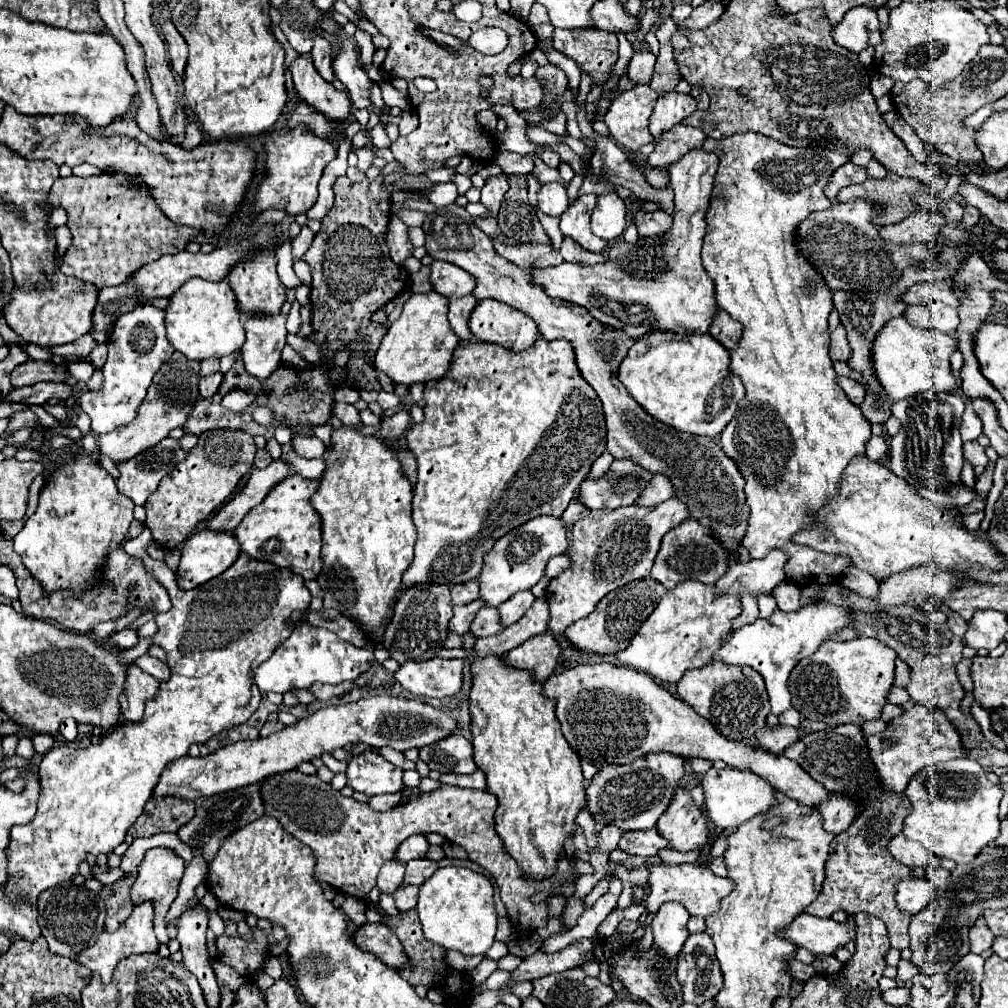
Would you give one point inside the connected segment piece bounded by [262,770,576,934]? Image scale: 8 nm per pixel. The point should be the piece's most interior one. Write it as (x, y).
(351, 841)

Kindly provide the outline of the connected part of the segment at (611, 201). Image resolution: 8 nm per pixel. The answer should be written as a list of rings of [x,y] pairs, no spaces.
[[[604,194],[592,212],[592,232],[608,242],[626,230],[626,206],[618,194]]]

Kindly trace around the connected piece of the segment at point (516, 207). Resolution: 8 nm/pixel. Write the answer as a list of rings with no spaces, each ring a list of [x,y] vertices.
[[[512,174],[508,176],[510,190],[506,192],[500,214],[498,214],[498,226],[506,236],[514,236],[520,242],[532,240],[536,242],[550,242],[548,234],[544,232],[536,212],[532,210],[528,202],[528,182],[524,174]]]

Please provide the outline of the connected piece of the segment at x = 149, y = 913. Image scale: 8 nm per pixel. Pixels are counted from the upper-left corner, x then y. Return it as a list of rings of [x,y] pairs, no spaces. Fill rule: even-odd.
[[[142,902],[142,904],[134,906],[134,910],[132,910],[132,914],[128,916],[128,920],[126,920],[116,932],[112,932],[112,934],[104,932],[104,934],[96,940],[94,946],[82,950],[82,952],[78,954],[78,962],[84,964],[86,968],[90,968],[92,972],[100,972],[102,982],[108,984],[108,982],[112,980],[112,972],[114,972],[114,968],[116,968],[116,964],[118,964],[120,960],[128,958],[130,954],[158,952],[158,948],[160,948],[160,942],[158,942],[158,938],[156,938],[156,934],[154,934],[154,908],[152,908],[152,904]]]

